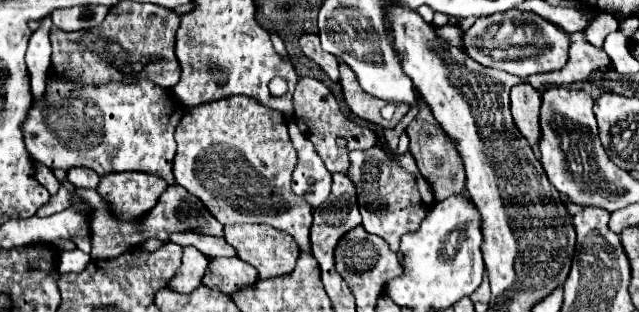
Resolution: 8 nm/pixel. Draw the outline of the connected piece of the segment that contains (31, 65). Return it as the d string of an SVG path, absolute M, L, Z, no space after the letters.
M44 16L40 20L38 30L32 34L30 44L28 44L28 52L26 52L26 64L28 64L28 72L30 72L30 86L32 86L32 94L36 100L42 100L44 90L46 90L46 72L50 66L50 34L52 28L52 20L50 16Z

